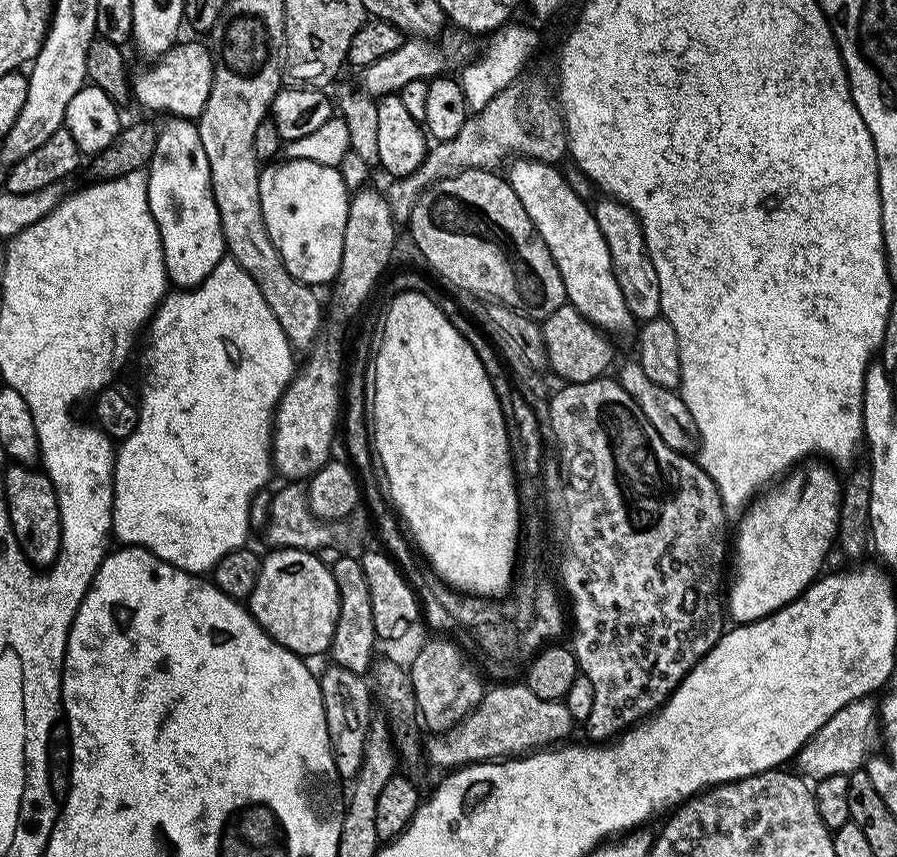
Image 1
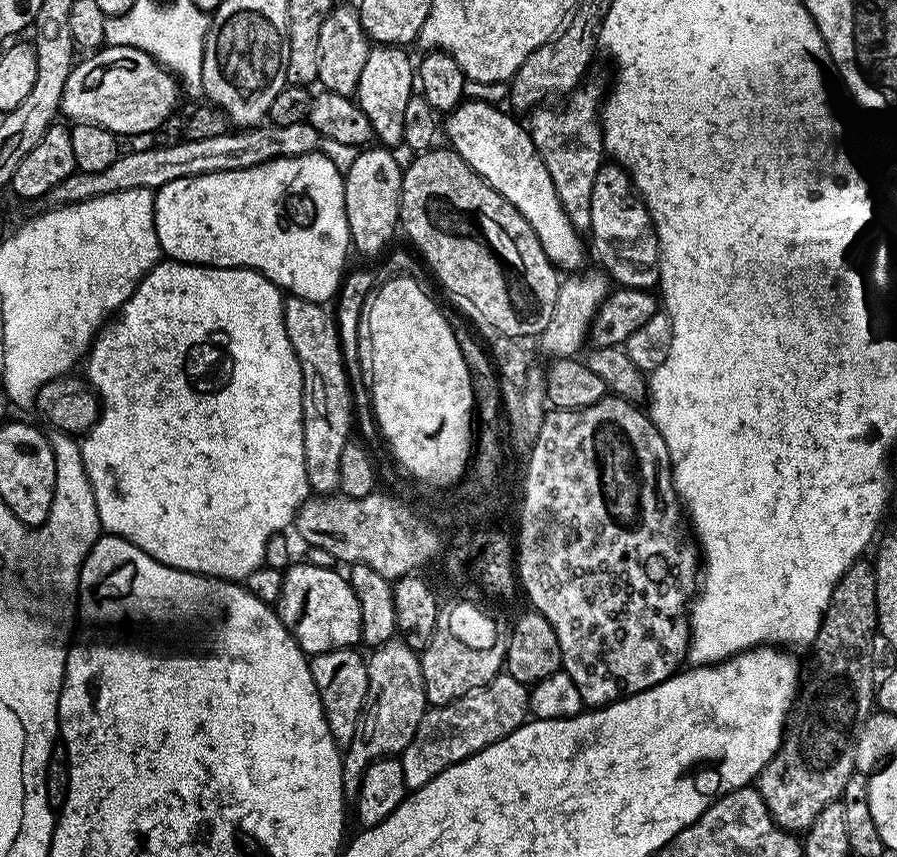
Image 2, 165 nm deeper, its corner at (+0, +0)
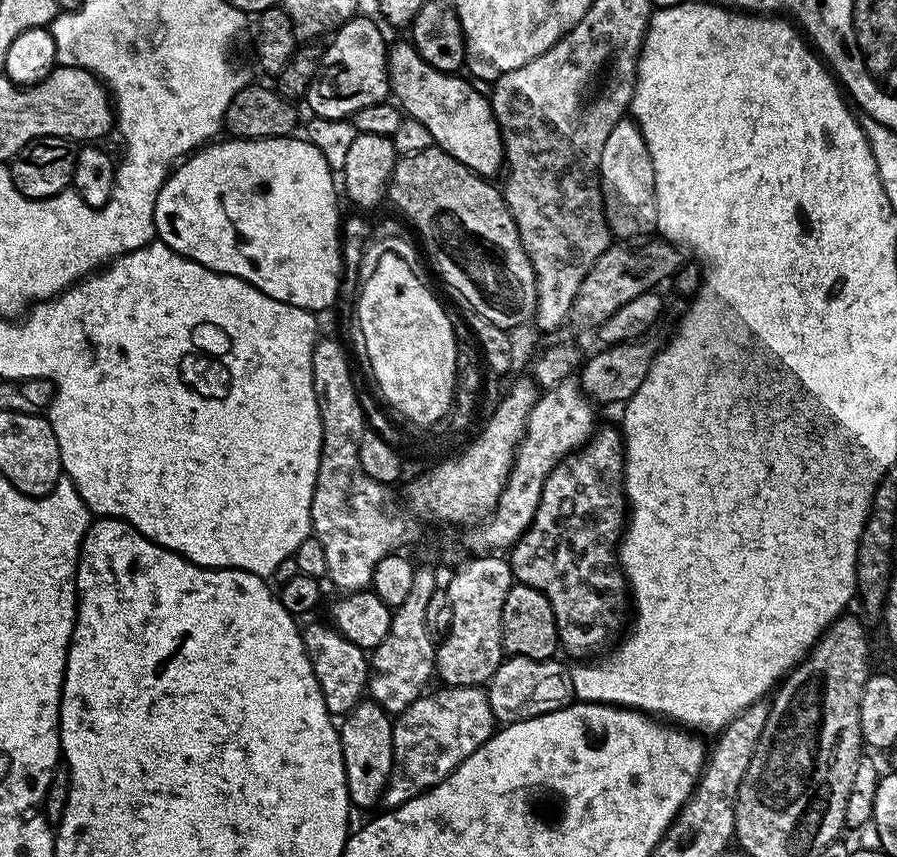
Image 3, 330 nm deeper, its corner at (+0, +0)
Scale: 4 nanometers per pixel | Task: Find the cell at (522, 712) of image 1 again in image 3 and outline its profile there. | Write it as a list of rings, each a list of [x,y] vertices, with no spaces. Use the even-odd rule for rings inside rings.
[[[437,687],[437,692],[429,691],[418,697],[404,712],[399,713],[392,722],[392,773],[384,791],[382,801],[385,809],[397,808],[410,798],[422,794],[428,788],[441,784],[463,760],[470,758],[474,750],[483,748],[486,741],[497,731],[498,721],[492,713],[490,698],[483,687],[479,688],[449,688]]]

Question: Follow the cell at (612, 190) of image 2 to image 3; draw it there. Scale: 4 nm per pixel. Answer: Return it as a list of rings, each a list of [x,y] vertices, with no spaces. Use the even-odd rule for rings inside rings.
[[[631,118],[620,120],[618,126],[610,130],[606,146],[602,146],[600,193],[604,199],[608,228],[617,241],[636,242],[656,232],[658,202],[654,186],[654,162],[650,162],[650,150],[646,146],[646,138],[642,138],[642,130]]]

